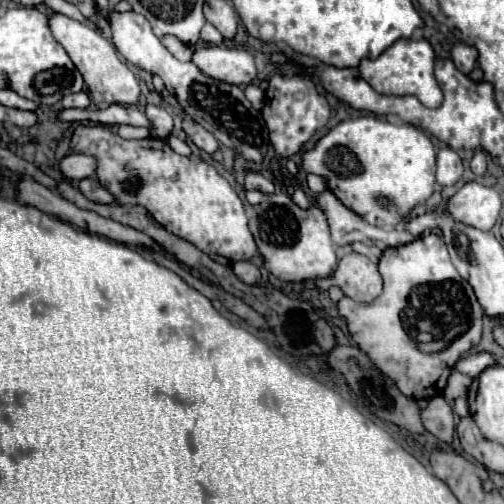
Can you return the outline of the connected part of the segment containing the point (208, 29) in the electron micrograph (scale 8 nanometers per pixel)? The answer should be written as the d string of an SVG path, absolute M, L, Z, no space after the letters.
M207 22L207 24L201 28L201 40L207 42L207 44L221 44L223 36L219 34L219 30L217 30L213 24Z

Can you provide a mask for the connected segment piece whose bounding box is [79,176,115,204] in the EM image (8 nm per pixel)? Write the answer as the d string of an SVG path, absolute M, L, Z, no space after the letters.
M95 176L83 178L83 180L79 182L79 190L81 190L81 194L83 194L85 198L89 198L91 202L97 202L97 204L111 204L111 202L115 202L113 196L99 186L99 182L97 182Z

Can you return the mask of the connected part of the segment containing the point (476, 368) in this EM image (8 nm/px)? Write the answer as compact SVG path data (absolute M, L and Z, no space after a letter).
M477 352L477 354L471 354L471 356L467 356L467 358L461 358L461 360L455 364L455 370L463 372L463 374L467 374L467 376L471 376L471 378L475 378L475 376L481 374L485 368L495 366L495 364L497 364L497 360L495 360L493 354L489 354L489 352Z

